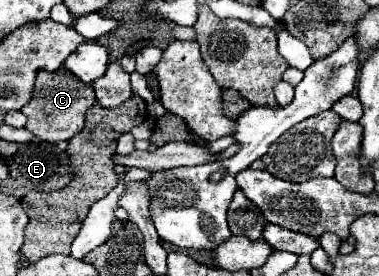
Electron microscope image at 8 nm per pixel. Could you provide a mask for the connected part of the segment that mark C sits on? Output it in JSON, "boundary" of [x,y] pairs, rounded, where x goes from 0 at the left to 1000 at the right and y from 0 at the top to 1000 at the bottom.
{"boundary":[[[161,246],[150,261],[108,254],[98,268],[87,355],[71,384],[55,391],[55,406],[71,420],[66,464],[92,486],[103,507],[119,514],[161,514],[187,507],[203,478],[214,478],[224,442],[224,406],[251,377],[251,333],[240,304],[224,304],[193,275],[193,261]]]}

